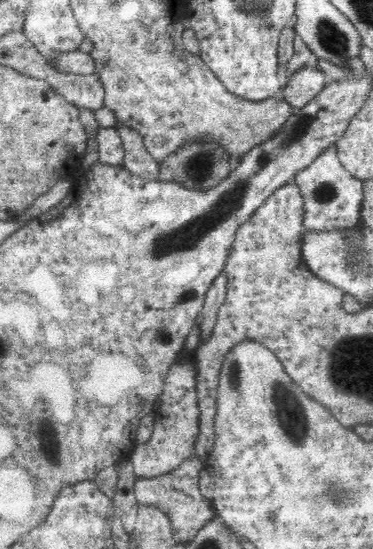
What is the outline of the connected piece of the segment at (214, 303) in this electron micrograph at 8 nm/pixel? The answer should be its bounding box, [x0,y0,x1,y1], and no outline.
[199,270,227,343]

